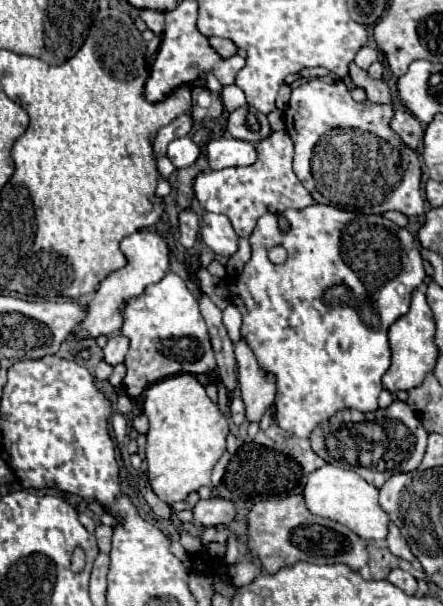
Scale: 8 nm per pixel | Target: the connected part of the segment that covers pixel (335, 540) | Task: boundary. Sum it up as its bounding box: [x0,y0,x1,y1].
[247,496,367,574]

